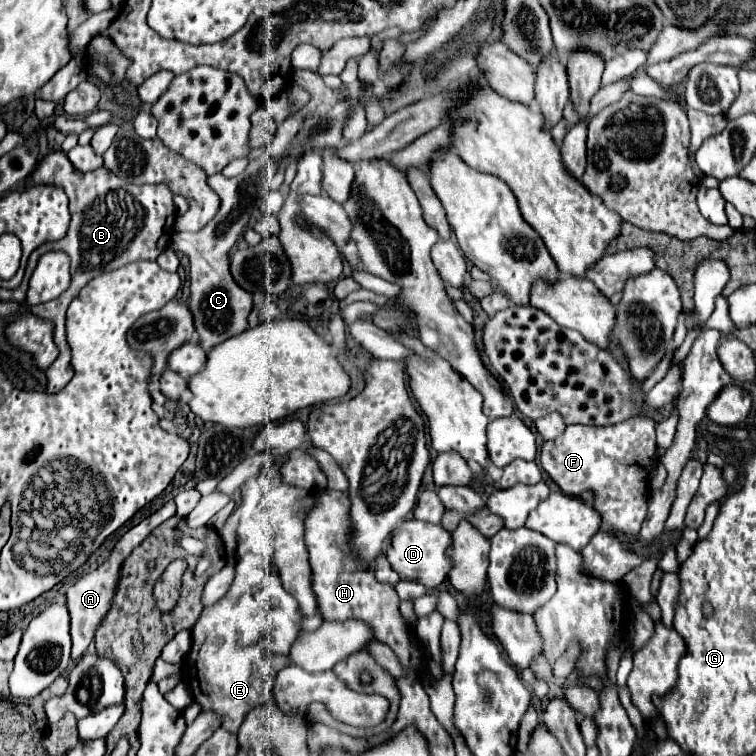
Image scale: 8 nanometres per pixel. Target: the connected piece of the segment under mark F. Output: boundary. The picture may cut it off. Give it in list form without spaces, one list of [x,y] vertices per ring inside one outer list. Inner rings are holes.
[[[637,417],[609,427],[569,425],[561,437],[547,441],[541,449],[541,465],[563,493],[575,495],[591,489],[595,493],[593,509],[603,517],[603,531],[623,531],[635,539],[647,513],[647,477],[657,461],[655,423]]]

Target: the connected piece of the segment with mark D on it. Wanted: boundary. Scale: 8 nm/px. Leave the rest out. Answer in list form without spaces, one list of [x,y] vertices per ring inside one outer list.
[[[405,519],[397,529],[391,531],[389,541],[385,545],[385,555],[401,579],[419,581],[429,589],[435,589],[439,583],[443,583],[451,569],[451,559],[445,555],[449,543],[451,535],[441,525],[433,525],[419,519]]]

